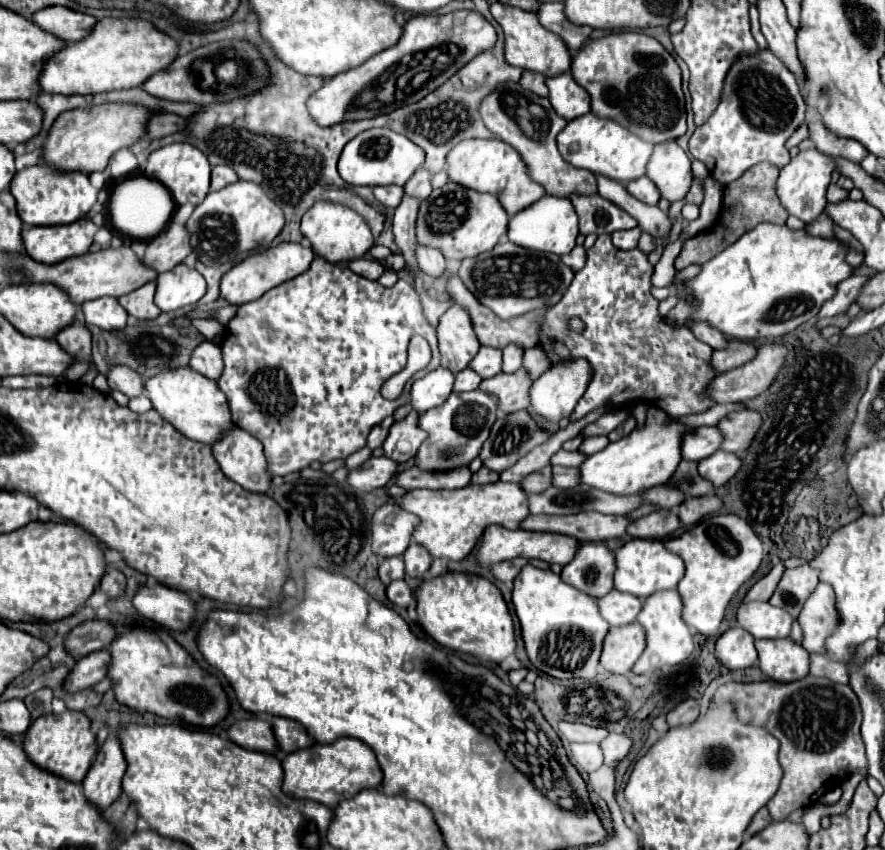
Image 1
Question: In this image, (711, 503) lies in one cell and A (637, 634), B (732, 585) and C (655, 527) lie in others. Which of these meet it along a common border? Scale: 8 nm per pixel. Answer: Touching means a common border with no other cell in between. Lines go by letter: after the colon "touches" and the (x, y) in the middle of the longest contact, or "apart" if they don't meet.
A: apart
B: touches (702, 518)
C: touches (679, 517)

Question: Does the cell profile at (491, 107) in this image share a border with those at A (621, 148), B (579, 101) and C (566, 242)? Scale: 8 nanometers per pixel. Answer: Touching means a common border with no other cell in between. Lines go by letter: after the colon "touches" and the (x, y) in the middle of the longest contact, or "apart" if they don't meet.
A: touches (568, 161)
B: touches (555, 110)
C: touches (558, 195)

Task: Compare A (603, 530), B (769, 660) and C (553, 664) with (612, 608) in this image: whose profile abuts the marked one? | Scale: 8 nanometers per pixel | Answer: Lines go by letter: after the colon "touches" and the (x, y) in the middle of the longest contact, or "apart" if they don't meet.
A: apart
B: apart
C: touches (600, 613)

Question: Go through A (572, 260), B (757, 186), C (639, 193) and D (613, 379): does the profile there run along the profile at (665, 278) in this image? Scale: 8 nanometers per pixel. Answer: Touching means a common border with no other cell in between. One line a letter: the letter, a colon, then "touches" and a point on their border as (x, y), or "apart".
A: apart
B: touches (678, 254)
C: apart
D: touches (651, 276)

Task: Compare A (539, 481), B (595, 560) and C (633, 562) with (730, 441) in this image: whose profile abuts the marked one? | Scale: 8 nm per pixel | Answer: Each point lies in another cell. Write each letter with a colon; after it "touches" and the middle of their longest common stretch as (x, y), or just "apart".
A: apart
B: apart
C: apart

